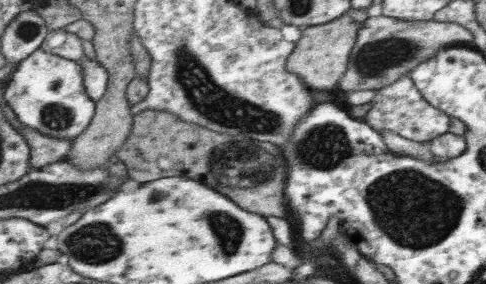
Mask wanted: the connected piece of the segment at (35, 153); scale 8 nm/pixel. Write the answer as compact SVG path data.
M30 127L18 129L18 131L26 137L32 148L30 170L42 168L65 159L74 146L74 139L72 138L52 138L52 136L46 136L46 134Z

